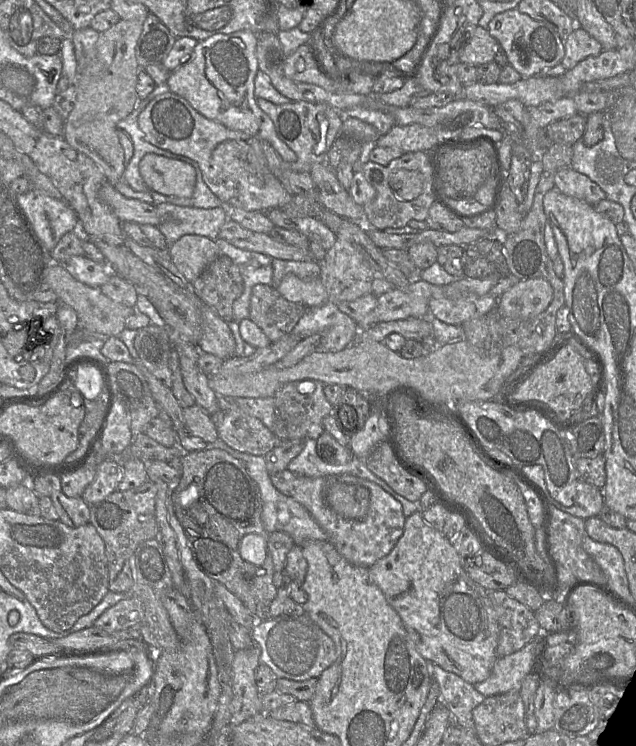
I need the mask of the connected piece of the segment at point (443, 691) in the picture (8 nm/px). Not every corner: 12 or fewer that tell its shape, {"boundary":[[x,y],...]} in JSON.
{"boundary":[[427,661],[441,703],[460,728],[474,730],[486,696],[459,675]]}

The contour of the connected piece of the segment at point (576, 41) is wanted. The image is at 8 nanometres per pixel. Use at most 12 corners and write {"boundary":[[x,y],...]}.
{"boundary":[[576,24],[565,41],[562,64],[570,70],[603,50],[599,41]]}

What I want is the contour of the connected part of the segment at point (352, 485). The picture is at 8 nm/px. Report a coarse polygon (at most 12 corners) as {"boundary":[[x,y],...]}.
{"boundary":[[354,474],[273,485],[302,504],[353,565],[370,567],[404,531],[402,504]]}

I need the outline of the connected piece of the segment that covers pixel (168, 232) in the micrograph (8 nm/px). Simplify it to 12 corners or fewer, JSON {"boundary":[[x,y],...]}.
{"boundary":[[153,205],[168,247],[183,235],[216,239],[228,219],[221,206]]}

